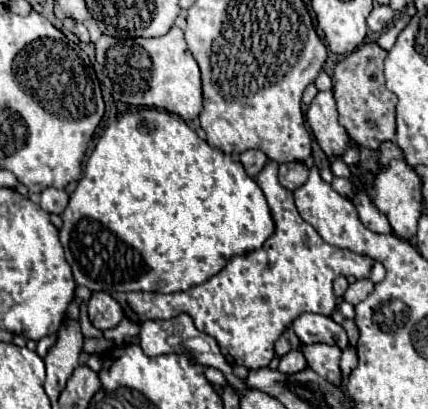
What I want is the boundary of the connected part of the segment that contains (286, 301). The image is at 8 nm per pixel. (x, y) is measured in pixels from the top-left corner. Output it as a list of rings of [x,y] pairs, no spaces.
[[[269,160],[255,178],[267,196],[275,222],[275,232],[263,248],[243,256],[233,256],[219,274],[185,292],[115,292],[113,296],[129,320],[133,320],[133,316],[139,324],[143,318],[165,320],[175,318],[185,310],[201,332],[219,342],[221,352],[231,366],[241,364],[249,370],[267,368],[275,356],[275,340],[297,316],[303,312],[331,316],[335,312],[337,296],[333,292],[333,282],[337,276],[359,276],[359,280],[369,278],[375,260],[329,246],[319,232],[299,216],[293,192],[285,190],[277,180],[277,166],[275,160]]]

